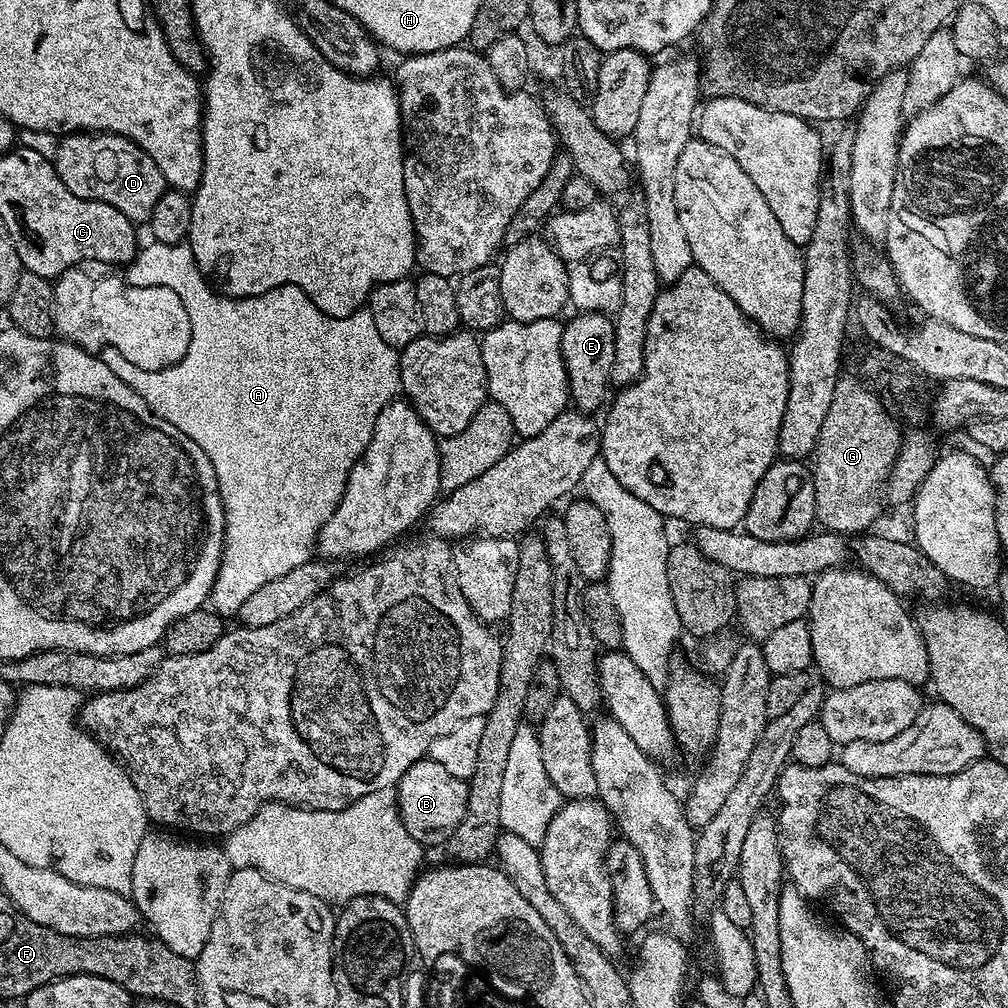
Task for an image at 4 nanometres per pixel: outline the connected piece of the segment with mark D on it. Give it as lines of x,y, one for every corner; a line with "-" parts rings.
70,132
56,142
56,173
62,178
62,186
78,198
94,202
106,202
114,206
137,226
147,225
154,205
166,190
162,170
154,166
154,158
142,150
130,138
116,136
112,132

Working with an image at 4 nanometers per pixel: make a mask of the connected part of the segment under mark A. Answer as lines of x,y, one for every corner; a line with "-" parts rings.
148,242
145,248
143,245
137,251
132,263
127,265
126,272
130,284
134,287
139,284
168,284
172,292
180,292
180,300
184,300
182,308
190,324
188,344
178,360
168,364
162,362
162,366
158,368
142,368
136,362
132,362
126,354
110,347
103,349
102,359
106,362
106,366
110,366
110,370
114,370
114,374
118,374
118,378
122,378
122,382
126,382
126,386
130,386
140,395
142,402
146,402
146,406
150,406
150,410
154,410
158,418
170,422
170,426
178,426
178,430
182,430
182,434
186,434
186,438
190,438
190,442
196,443
205,452
206,458
210,458
210,466
214,466
224,507
224,553
220,559
220,569
214,578
210,604
220,617
235,617
242,610
242,602
246,602
250,594
266,586
266,582
274,582
274,578
282,578
290,574
290,570
295,570
313,559
316,537
319,536
322,526
326,526
330,514
334,514
346,488
350,470
360,461
360,455
364,453
374,434
374,422
378,414
382,414
385,406
397,399
401,391
400,358
397,349
382,342
382,337
378,335
378,329
374,326
374,318
367,310
351,312
349,316
329,316
328,313
318,310
312,297
301,290
298,284
285,284
261,296
233,298
220,295
211,283
205,280
200,267
194,262
194,252
189,250
187,243

